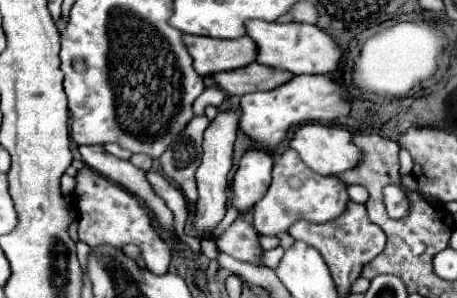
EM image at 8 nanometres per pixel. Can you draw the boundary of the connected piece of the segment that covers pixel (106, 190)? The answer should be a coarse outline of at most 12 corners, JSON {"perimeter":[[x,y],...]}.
{"perimeter":[[89,168],[77,174],[79,240],[141,248],[165,274],[171,244],[143,204]]}

